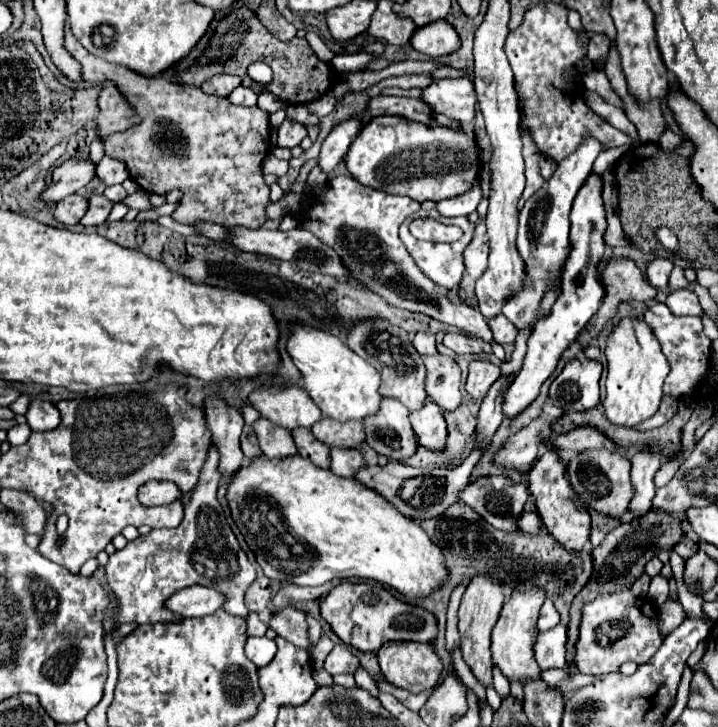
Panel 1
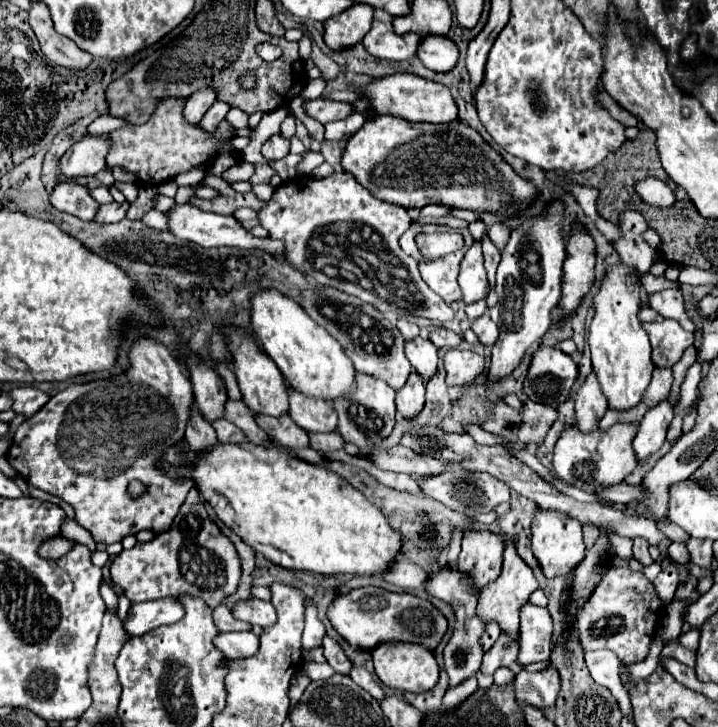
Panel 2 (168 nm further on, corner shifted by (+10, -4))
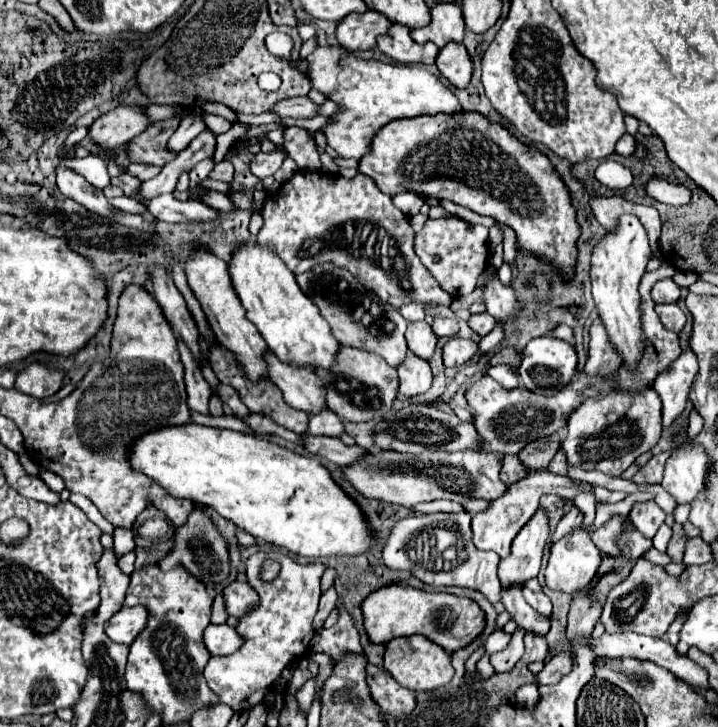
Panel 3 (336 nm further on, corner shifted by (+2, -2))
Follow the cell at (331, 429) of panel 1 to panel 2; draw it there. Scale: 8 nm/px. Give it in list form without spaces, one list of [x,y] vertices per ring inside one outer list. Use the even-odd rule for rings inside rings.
[[[290,391],[290,417],[298,427],[308,433],[334,433],[338,431],[338,415],[332,403],[322,403],[320,399],[306,399],[298,391]]]

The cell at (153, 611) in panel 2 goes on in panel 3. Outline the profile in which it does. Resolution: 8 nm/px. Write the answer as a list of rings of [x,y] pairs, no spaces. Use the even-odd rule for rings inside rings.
[[[122,607],[118,613],[114,613],[104,625],[104,633],[114,641],[114,643],[124,643],[130,645],[134,637],[146,627],[146,609],[138,607]]]

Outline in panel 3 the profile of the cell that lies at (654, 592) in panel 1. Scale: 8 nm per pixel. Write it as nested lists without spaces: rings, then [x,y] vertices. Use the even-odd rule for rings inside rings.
[[[662,523],[662,525],[660,525],[660,529],[656,531],[656,535],[654,535],[652,543],[654,543],[654,547],[656,547],[658,551],[666,551],[666,545],[668,545],[670,537],[672,537],[672,529],[670,529],[666,523]]]

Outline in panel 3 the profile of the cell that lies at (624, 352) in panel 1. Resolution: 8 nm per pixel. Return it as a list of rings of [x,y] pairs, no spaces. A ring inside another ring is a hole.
[[[630,213],[620,215],[616,229],[608,231],[594,245],[592,251],[592,269],[590,269],[592,295],[600,311],[600,317],[606,325],[606,331],[610,333],[610,341],[614,341],[618,353],[628,365],[636,365],[644,351],[644,335],[640,329],[640,311],[638,311],[640,307],[638,285],[650,257],[652,251],[648,245],[648,233],[640,223],[640,219]]]

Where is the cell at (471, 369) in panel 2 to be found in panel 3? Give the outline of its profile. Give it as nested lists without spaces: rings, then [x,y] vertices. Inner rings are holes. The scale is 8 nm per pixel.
[[[450,337],[446,345],[442,347],[442,359],[446,367],[464,365],[478,353],[478,345],[474,339],[462,339],[462,337]]]

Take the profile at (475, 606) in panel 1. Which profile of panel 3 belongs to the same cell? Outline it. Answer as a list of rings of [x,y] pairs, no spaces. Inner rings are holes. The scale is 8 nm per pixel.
[[[534,471],[534,473],[526,475],[524,479],[508,485],[508,489],[502,497],[490,501],[488,509],[484,509],[472,517],[472,531],[474,531],[472,541],[482,551],[498,551],[500,557],[508,557],[512,539],[526,525],[526,521],[530,521],[530,517],[534,515],[534,509],[538,509],[538,499],[544,493],[556,493],[556,495],[574,499],[582,489],[592,491],[592,487],[588,483],[576,483],[570,477],[560,477],[550,471]]]

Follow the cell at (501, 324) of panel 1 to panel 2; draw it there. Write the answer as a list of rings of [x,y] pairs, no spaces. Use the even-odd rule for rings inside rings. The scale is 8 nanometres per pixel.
[[[486,313],[472,323],[472,331],[478,335],[482,345],[494,345],[498,341],[498,327]]]

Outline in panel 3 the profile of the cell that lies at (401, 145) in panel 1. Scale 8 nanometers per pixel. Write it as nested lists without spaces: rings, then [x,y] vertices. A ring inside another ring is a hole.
[[[458,111],[452,115],[420,115],[412,119],[398,119],[384,125],[372,141],[372,151],[360,161],[360,173],[368,175],[376,187],[386,195],[400,191],[414,191],[432,199],[450,199],[456,205],[472,209],[480,215],[490,215],[496,221],[512,227],[522,251],[550,263],[564,281],[570,281],[576,271],[580,225],[576,221],[576,207],[572,205],[570,191],[560,179],[550,159],[534,145],[522,143],[510,129],[492,123],[476,111]]]

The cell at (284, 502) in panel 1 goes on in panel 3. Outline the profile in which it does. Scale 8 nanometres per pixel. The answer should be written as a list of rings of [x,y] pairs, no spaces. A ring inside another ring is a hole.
[[[196,423],[160,427],[144,433],[130,445],[130,469],[156,481],[176,499],[188,499],[212,507],[218,515],[250,533],[254,539],[272,543],[304,557],[358,555],[366,553],[372,543],[372,529],[366,525],[358,505],[334,483],[328,469],[316,459],[292,453],[264,437],[238,433],[230,429],[214,429]]]

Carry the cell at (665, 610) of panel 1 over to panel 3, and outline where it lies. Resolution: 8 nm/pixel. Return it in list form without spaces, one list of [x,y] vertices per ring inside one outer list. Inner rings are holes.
[[[674,523],[672,531],[674,531],[674,535],[672,535],[672,539],[668,541],[668,555],[672,557],[674,563],[678,563],[678,561],[682,561],[682,555],[684,555],[684,543],[686,543],[688,537],[684,535],[684,527],[682,527],[680,523]]]

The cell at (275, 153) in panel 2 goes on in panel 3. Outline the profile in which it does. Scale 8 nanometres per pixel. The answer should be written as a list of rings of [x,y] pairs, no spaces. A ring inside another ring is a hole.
[[[274,151],[274,153],[258,153],[252,159],[252,163],[250,163],[250,171],[258,179],[266,179],[266,177],[274,175],[280,169],[282,161],[284,161],[284,153],[280,153],[280,151]]]

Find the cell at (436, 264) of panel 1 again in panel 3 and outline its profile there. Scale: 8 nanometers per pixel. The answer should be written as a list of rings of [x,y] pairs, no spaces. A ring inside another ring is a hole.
[[[460,217],[428,219],[424,229],[414,239],[414,249],[446,293],[452,297],[468,295],[474,291],[478,275],[488,265],[488,227],[470,225]]]

